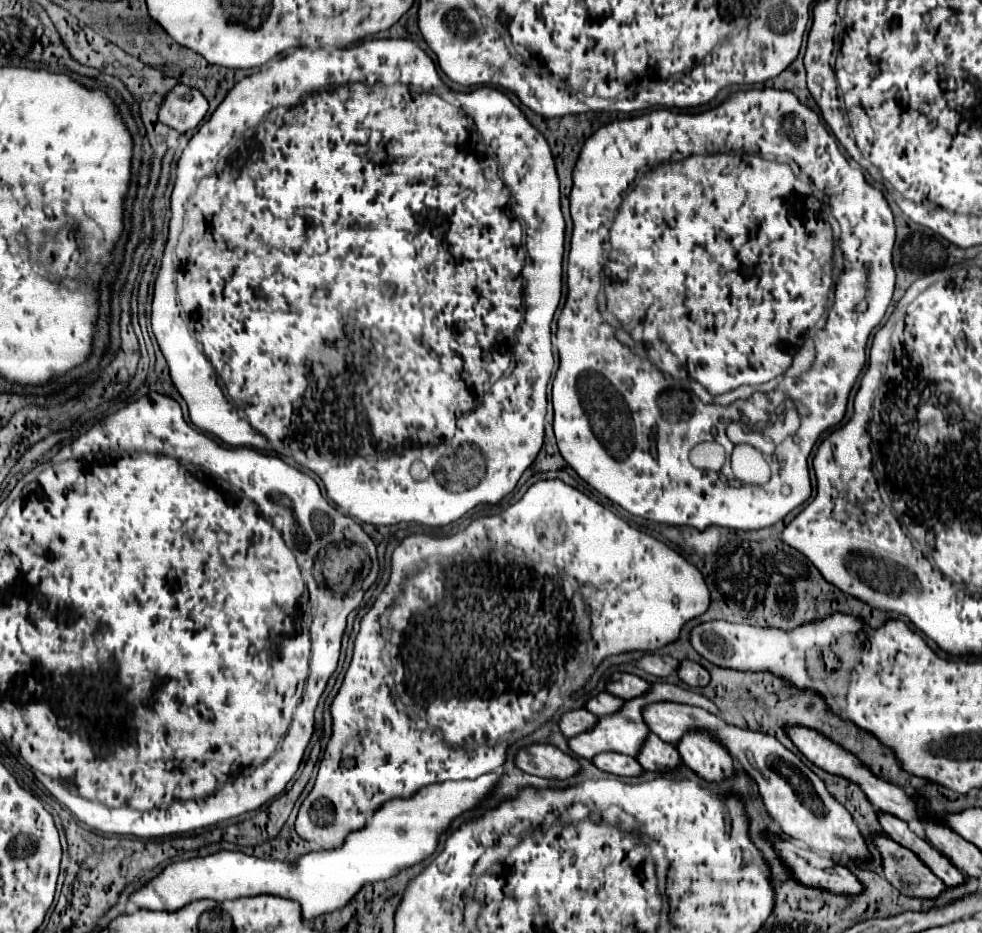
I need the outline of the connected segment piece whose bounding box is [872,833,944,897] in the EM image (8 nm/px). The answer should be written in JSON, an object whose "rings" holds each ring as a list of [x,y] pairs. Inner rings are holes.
{"rings":[[[882,833],[872,835],[872,845],[882,857],[884,877],[900,893],[910,897],[938,897],[944,891],[944,883],[910,849]]]}

